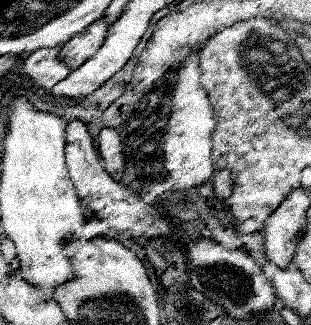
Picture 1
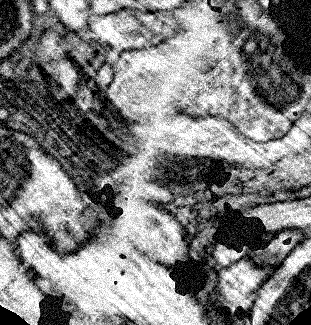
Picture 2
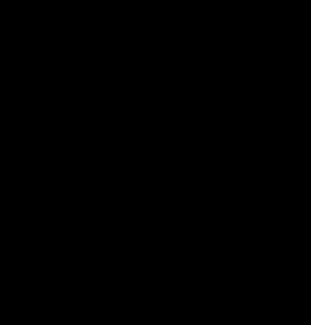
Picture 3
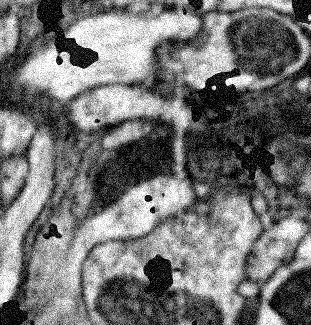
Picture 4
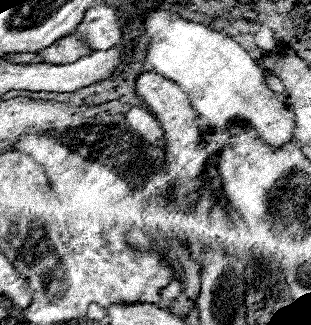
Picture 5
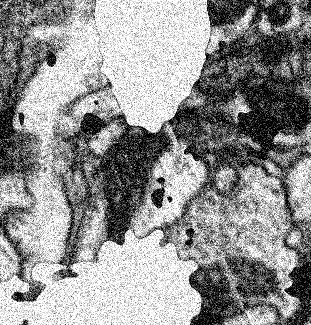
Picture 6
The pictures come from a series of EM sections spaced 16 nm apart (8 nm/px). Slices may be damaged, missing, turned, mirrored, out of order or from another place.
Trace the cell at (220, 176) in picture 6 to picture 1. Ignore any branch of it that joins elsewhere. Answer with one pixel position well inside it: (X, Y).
(222, 183)

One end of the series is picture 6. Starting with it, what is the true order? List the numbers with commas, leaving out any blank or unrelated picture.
6, 1, 5, 4, 2

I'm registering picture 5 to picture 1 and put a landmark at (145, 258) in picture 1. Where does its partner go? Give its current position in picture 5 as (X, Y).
(223, 203)

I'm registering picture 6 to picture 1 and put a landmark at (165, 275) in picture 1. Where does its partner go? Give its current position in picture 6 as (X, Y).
(229, 64)

